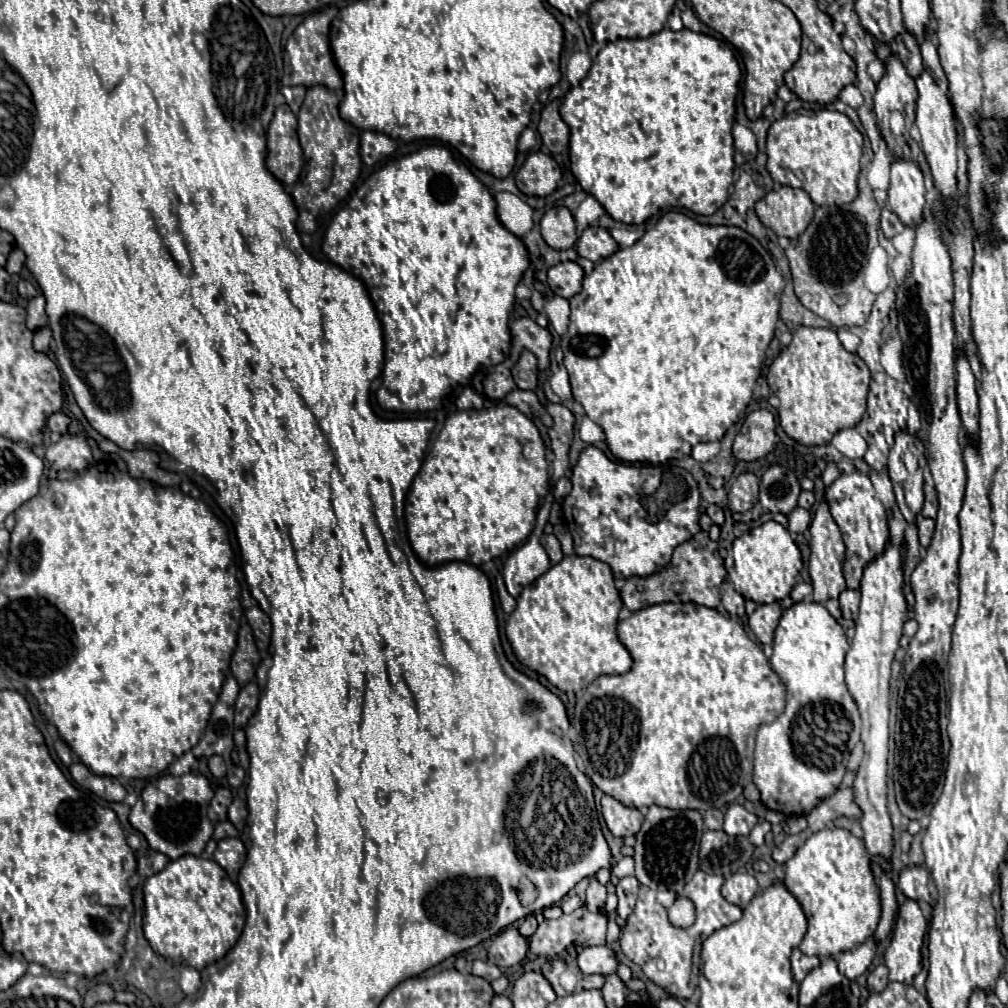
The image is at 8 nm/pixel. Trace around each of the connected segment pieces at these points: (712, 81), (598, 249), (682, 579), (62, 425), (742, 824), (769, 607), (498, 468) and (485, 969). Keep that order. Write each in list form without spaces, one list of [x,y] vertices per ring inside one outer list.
[[[663,28],[661,32],[655,32],[647,38],[621,38],[615,42],[607,42],[605,48],[597,54],[597,58],[593,60],[593,66],[587,74],[587,78],[571,88],[567,92],[567,96],[563,98],[561,104],[561,118],[567,122],[569,130],[571,130],[571,144],[569,144],[569,154],[571,154],[571,172],[577,178],[577,182],[581,184],[581,188],[595,196],[601,206],[607,210],[607,214],[613,220],[619,220],[623,224],[643,224],[647,218],[655,216],[661,208],[669,208],[669,206],[683,206],[695,214],[713,214],[717,212],[729,198],[729,186],[733,184],[733,136],[731,136],[731,128],[735,122],[735,98],[739,92],[739,82],[741,82],[741,68],[739,62],[735,58],[733,48],[727,42],[721,42],[713,36],[705,36],[701,32],[693,32],[693,30],[669,30]]]
[[[589,226],[583,230],[583,234],[577,240],[577,254],[581,258],[587,258],[591,262],[597,262],[605,256],[611,256],[617,250],[617,242],[611,238],[611,234],[605,228]]]
[[[701,530],[697,532],[697,536],[675,548],[671,562],[661,568],[661,572],[645,578],[633,576],[625,580],[625,586],[621,588],[621,598],[631,612],[661,602],[695,602],[701,606],[717,608],[721,604],[719,588],[725,576],[727,572],[723,568],[723,558],[719,556],[719,544],[709,538],[709,532]]]
[[[57,412],[57,414],[49,416],[47,426],[49,426],[53,432],[63,432],[63,430],[67,430],[69,422],[71,422],[71,420],[69,420],[69,418],[67,418],[63,412]]]
[[[731,804],[729,810],[725,812],[725,824],[723,824],[723,830],[729,834],[729,836],[747,836],[753,826],[757,824],[757,816],[747,812],[741,804]]]
[[[779,602],[773,604],[761,604],[751,616],[749,616],[749,628],[757,636],[761,644],[773,644],[773,640],[767,640],[767,636],[773,636],[773,632],[767,632],[767,616],[781,616],[783,606]]]
[[[493,404],[491,408],[483,408],[483,410],[457,410],[453,414],[449,414],[443,430],[439,432],[433,448],[429,450],[421,470],[417,472],[417,476],[411,482],[411,488],[407,492],[405,498],[405,520],[407,520],[407,536],[409,542],[415,550],[415,554],[421,558],[423,564],[427,566],[439,566],[451,560],[463,560],[463,562],[471,562],[475,566],[489,562],[491,558],[497,558],[505,552],[511,552],[517,544],[521,544],[521,540],[527,540],[533,526],[535,526],[535,518],[537,518],[537,508],[547,492],[549,486],[549,464],[545,458],[545,442],[539,434],[539,428],[533,424],[533,420],[529,420],[523,412],[519,412],[515,406],[509,404]]]
[[[475,960],[473,962],[473,974],[493,982],[493,980],[497,980],[501,976],[501,970],[495,964],[489,964],[489,962],[483,962],[483,960]]]

